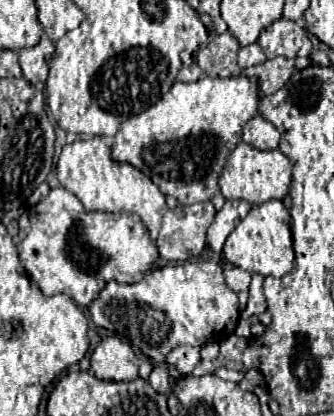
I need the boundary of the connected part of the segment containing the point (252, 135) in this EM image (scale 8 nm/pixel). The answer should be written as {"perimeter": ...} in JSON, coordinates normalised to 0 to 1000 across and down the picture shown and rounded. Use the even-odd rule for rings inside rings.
{"perimeter":[[[766,274],[731,303],[731,341],[743,341],[772,361],[820,361],[838,346],[838,317],[778,274]]]}

